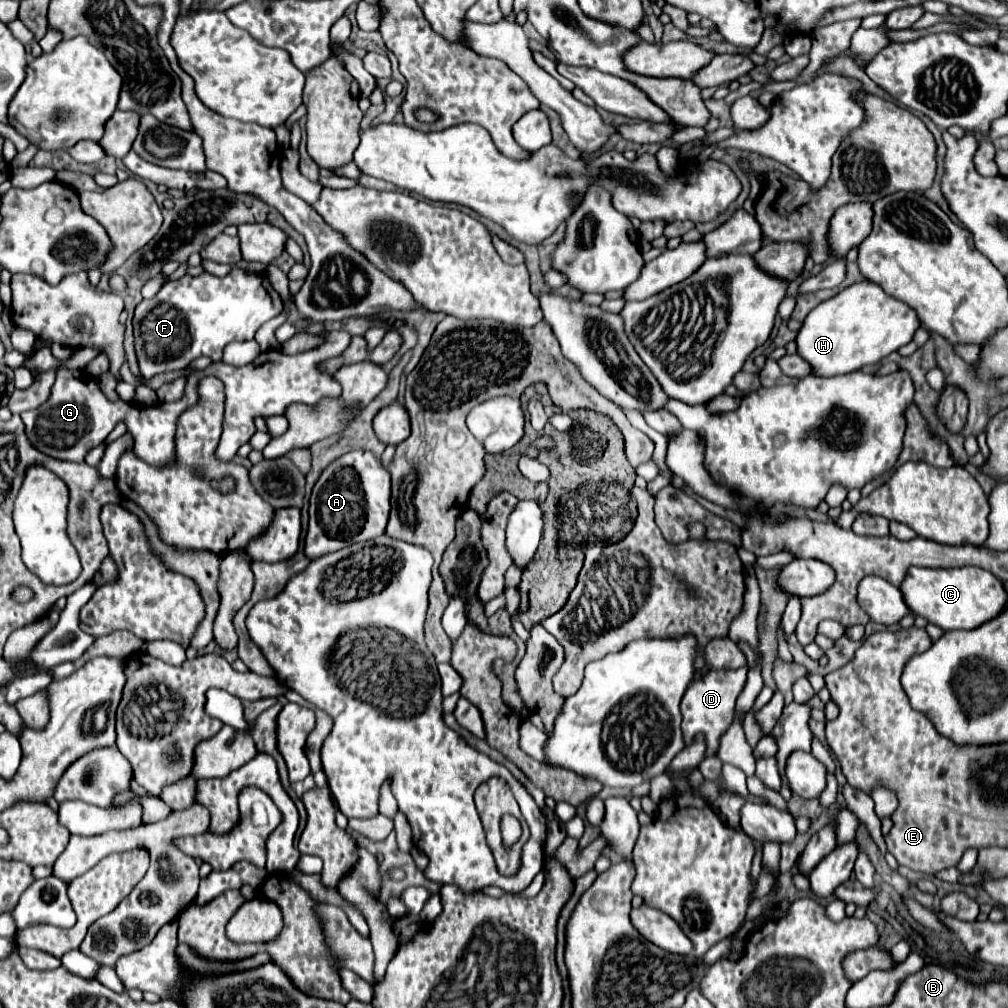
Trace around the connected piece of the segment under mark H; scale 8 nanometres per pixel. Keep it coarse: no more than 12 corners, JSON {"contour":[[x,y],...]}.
{"contour":[[857,282],[795,338],[813,376],[881,362],[911,342],[915,310]]}

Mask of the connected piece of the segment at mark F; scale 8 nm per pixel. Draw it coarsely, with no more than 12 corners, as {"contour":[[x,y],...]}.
{"contour":[[265,274],[169,280],[135,308],[143,378],[221,360],[281,312]]}

